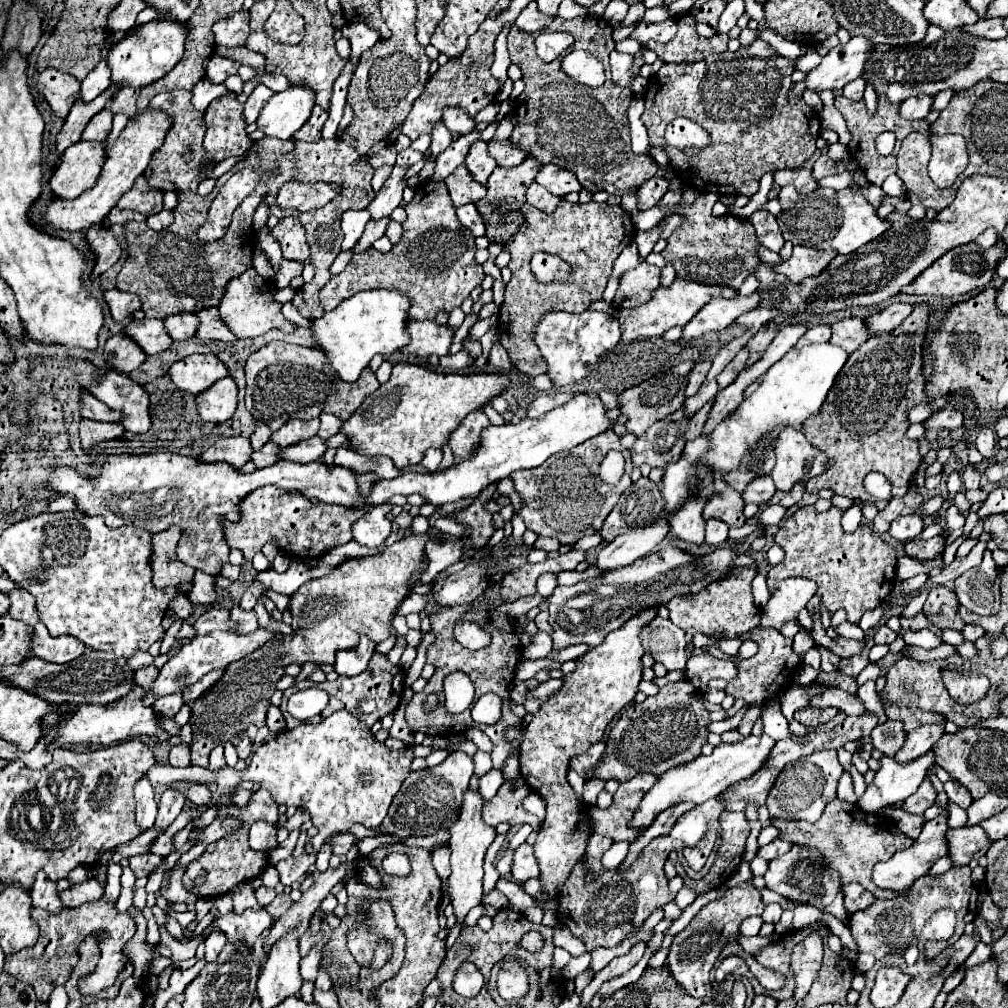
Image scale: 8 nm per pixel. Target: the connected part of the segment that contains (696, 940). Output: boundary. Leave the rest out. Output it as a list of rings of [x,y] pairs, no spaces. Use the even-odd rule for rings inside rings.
[[[751,883],[727,889],[727,893],[721,899],[707,903],[695,915],[695,919],[681,933],[677,933],[673,937],[673,943],[669,947],[669,955],[667,955],[665,965],[667,965],[669,973],[673,973],[673,979],[677,981],[677,985],[681,985],[695,999],[709,997],[713,993],[713,985],[709,981],[709,971],[715,965],[721,949],[727,943],[739,941],[739,937],[741,937],[739,927],[747,917],[761,915],[761,913],[763,913],[761,893]]]

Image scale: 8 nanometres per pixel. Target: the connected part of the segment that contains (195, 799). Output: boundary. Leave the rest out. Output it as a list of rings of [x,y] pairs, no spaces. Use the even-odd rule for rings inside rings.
[[[193,785],[189,791],[187,791],[187,797],[193,805],[199,805],[199,807],[209,807],[213,805],[213,795],[209,791],[207,785]]]

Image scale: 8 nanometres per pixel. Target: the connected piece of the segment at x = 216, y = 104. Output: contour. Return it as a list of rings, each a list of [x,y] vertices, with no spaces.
[[[233,95],[215,99],[205,111],[207,135],[205,135],[205,159],[223,161],[227,157],[239,157],[255,143],[245,131],[243,105]]]

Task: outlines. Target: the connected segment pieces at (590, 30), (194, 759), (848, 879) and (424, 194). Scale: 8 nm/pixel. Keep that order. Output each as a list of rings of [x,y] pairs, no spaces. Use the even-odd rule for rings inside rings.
[[[575,17],[575,33],[581,33],[575,47],[593,51],[593,55],[605,63],[607,79],[601,87],[585,87],[573,81],[561,71],[559,61],[541,61],[535,53],[535,33],[525,33],[515,25],[511,27],[510,60],[521,67],[525,81],[525,91],[515,99],[515,113],[519,123],[513,129],[511,141],[543,165],[553,163],[577,173],[579,183],[591,193],[607,191],[609,195],[635,195],[647,179],[657,175],[659,165],[651,157],[635,155],[631,151],[627,107],[633,99],[633,91],[619,87],[609,79],[609,49],[605,43],[605,27],[607,23],[601,17]]]
[[[411,531],[403,539],[385,547],[381,555],[349,559],[327,577],[307,581],[303,587],[299,587],[291,595],[293,629],[297,629],[295,635],[279,635],[253,655],[241,659],[239,663],[231,663],[221,681],[209,693],[205,693],[201,701],[193,703],[191,763],[207,767],[213,747],[245,733],[251,723],[257,727],[265,725],[265,713],[271,705],[275,683],[283,677],[283,669],[287,665],[303,661],[333,663],[335,653],[339,649],[355,649],[361,635],[367,635],[375,645],[387,639],[399,605],[411,593],[413,585],[421,581],[423,571],[419,571],[419,567],[425,559],[425,545],[429,541],[441,543],[443,539],[433,537],[431,533],[417,535]],[[329,599],[335,599],[335,603]]]
[[[833,799],[827,809],[823,811],[821,819],[817,823],[807,823],[807,821],[773,821],[773,825],[781,831],[781,837],[787,839],[789,843],[795,843],[795,845],[809,845],[809,847],[815,847],[819,849],[831,863],[831,869],[839,871],[841,875],[841,883],[843,885],[849,885],[849,883],[859,883],[863,885],[867,891],[871,891],[877,899],[895,899],[899,897],[901,893],[909,893],[907,889],[905,891],[887,891],[887,889],[879,889],[875,887],[875,883],[871,881],[871,871],[875,867],[877,861],[885,861],[885,857],[891,857],[897,849],[907,849],[909,845],[913,845],[913,839],[907,837],[893,819],[885,817],[885,815],[863,815],[859,811],[857,805],[851,805],[851,803],[845,803],[841,799]]]
[[[423,181],[415,187],[413,201],[405,207],[407,221],[403,223],[403,239],[389,251],[355,253],[347,269],[335,275],[321,289],[321,307],[335,309],[341,301],[367,289],[397,289],[411,297],[411,319],[435,319],[437,311],[451,311],[459,307],[469,293],[481,285],[485,271],[475,263],[475,237],[465,229],[455,213],[453,203],[443,181]]]

